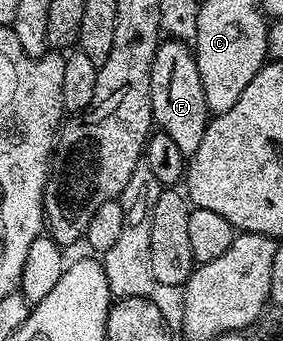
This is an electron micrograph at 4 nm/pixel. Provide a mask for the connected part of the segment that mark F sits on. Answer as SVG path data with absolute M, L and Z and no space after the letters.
M160 41L151 69L151 117L154 125L177 144L183 155L193 155L197 148L201 148L201 140L205 140L209 111L195 55L188 43Z

